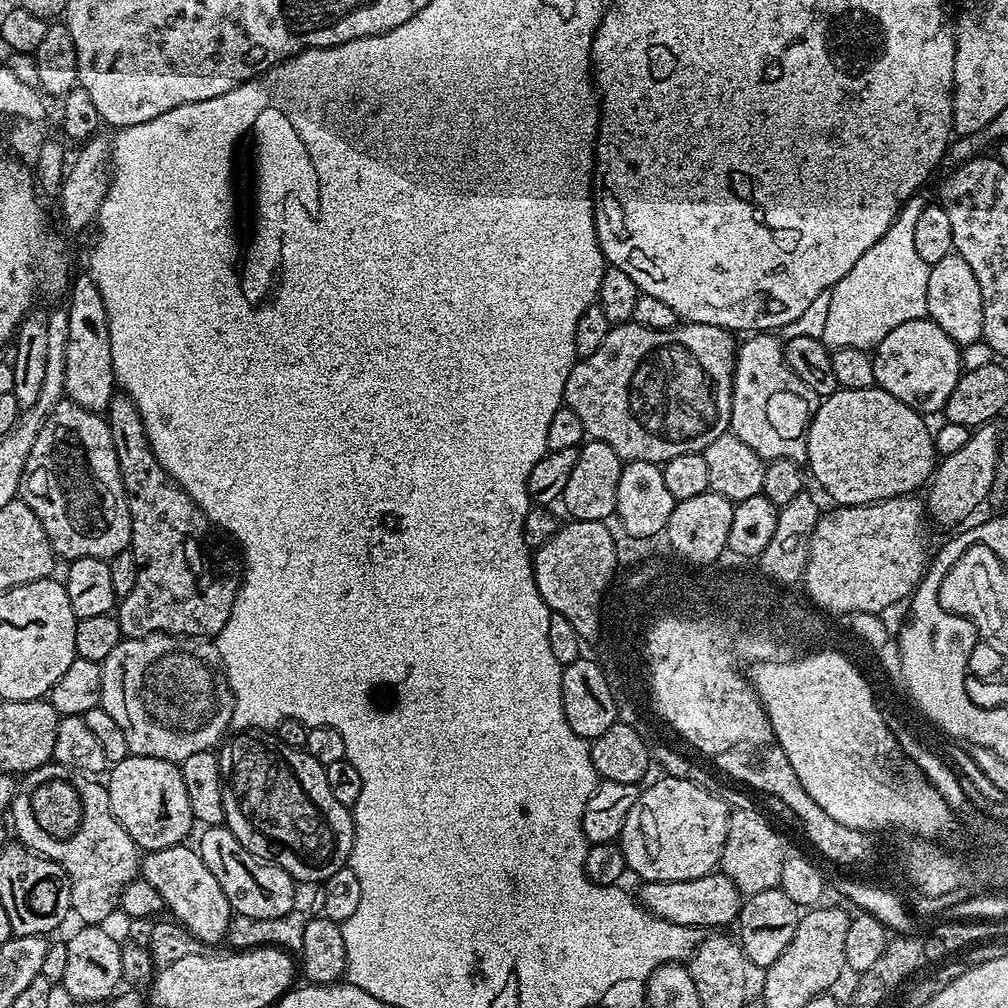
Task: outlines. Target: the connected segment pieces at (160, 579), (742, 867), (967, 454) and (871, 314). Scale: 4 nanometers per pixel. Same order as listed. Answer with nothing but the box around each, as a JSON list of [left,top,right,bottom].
[[106,394,241,638],[718,810,786,897],[926,422,1002,528],[823,194,929,350]]

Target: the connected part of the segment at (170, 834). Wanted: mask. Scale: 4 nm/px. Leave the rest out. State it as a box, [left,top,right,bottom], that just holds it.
[107,754,194,853]

